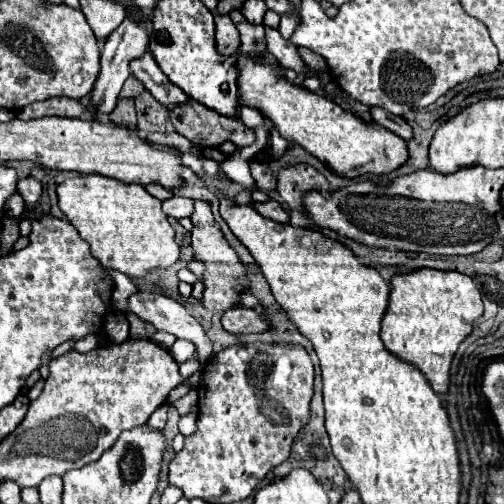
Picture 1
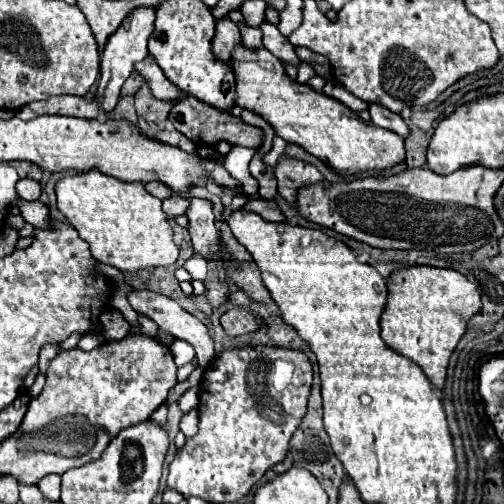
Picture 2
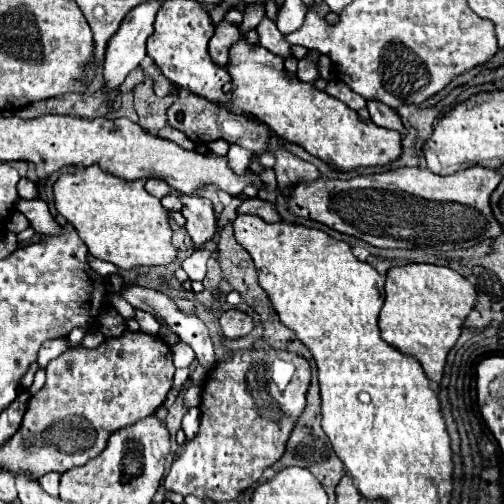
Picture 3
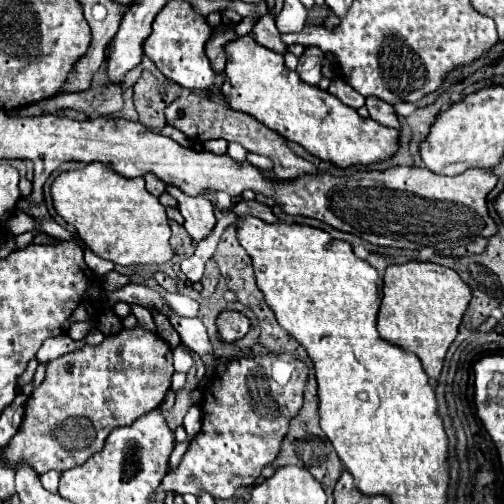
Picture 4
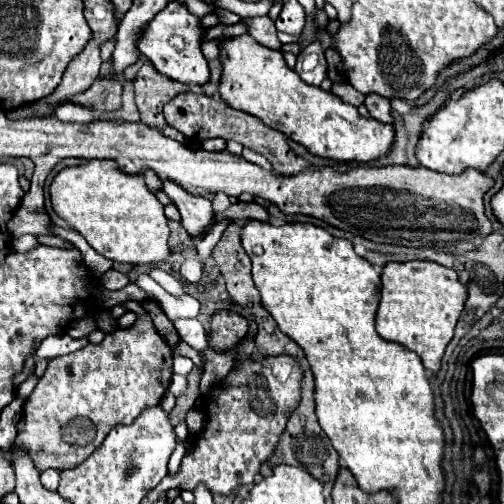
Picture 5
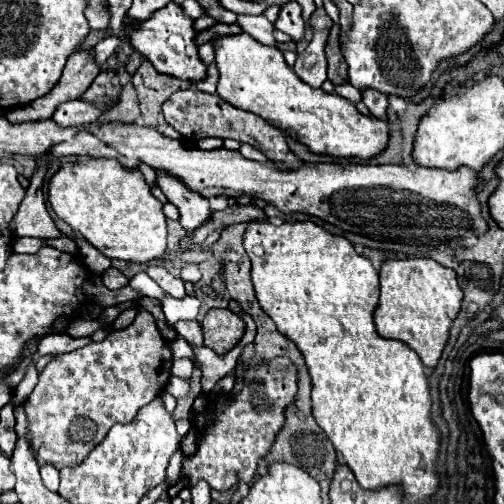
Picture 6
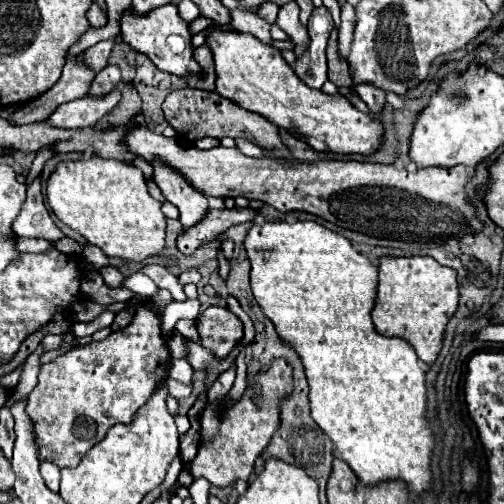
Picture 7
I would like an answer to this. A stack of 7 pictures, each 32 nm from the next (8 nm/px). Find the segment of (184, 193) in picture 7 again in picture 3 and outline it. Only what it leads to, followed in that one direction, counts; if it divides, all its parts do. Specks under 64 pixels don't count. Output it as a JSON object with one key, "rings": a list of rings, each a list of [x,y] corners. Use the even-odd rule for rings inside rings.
{"rings":[[[174,192],[182,204],[182,214],[186,216],[186,230],[194,242],[194,248],[200,250],[206,242],[214,240],[216,236],[216,216],[212,210],[212,202],[200,196],[184,196],[180,192]]]}

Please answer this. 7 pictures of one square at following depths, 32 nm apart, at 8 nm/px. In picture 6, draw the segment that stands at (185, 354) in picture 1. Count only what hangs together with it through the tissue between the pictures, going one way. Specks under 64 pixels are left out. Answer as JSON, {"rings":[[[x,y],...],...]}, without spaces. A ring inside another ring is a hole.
{"rings":[[[176,358],[174,366],[172,366],[172,376],[180,376],[180,378],[188,380],[192,370],[194,370],[194,364],[190,358]]]}

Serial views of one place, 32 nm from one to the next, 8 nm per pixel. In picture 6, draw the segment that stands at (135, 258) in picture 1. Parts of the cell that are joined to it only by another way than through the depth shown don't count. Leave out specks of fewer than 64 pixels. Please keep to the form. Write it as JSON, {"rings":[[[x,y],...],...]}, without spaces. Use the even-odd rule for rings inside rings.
{"rings":[[[90,158],[86,164],[62,164],[48,188],[52,210],[80,232],[106,258],[150,262],[166,254],[166,216],[140,170],[126,170],[116,160]]]}

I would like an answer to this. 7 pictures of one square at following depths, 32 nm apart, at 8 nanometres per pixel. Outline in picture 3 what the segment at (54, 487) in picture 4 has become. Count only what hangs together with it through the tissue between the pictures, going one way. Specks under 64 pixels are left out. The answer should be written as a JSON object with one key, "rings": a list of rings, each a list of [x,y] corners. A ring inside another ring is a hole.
{"rings":[[[50,472],[40,478],[42,490],[50,492],[50,496],[58,496],[58,482],[60,482],[60,474],[56,474],[56,472]]]}

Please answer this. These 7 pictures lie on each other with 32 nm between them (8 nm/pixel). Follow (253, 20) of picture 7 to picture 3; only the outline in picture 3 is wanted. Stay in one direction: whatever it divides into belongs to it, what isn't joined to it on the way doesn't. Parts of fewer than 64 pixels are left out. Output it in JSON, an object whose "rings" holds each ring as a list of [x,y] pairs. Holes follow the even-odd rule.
{"rings":[[[264,16],[264,20],[258,24],[258,34],[260,34],[260,44],[264,48],[268,48],[270,52],[274,52],[276,56],[282,58],[292,58],[292,46],[284,40],[284,36],[280,34],[280,30],[276,28],[276,24]]]}

